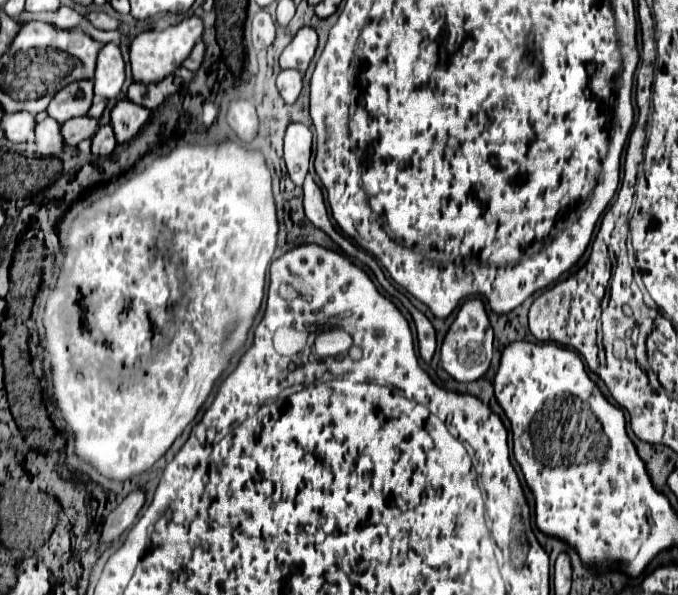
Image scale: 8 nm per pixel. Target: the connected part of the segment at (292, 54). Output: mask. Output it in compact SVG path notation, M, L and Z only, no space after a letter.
M301 28L281 52L279 66L305 72L315 54L315 48L317 48L317 32L313 28Z

